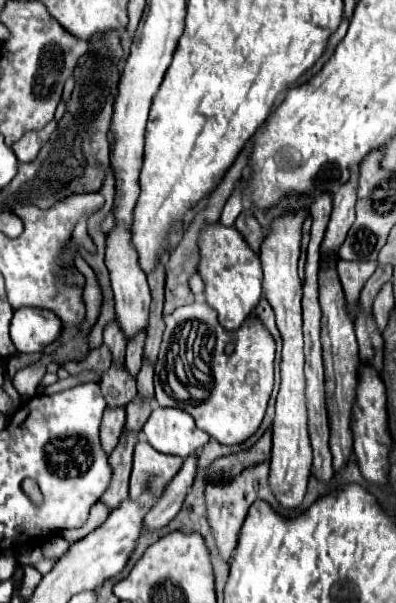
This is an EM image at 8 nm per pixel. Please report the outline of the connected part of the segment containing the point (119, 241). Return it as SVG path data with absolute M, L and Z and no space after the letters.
M119 227L119 231L111 233L111 239L107 239L105 249L105 265L111 275L111 287L115 293L115 313L117 323L125 335L125 341L135 339L139 333L143 333L149 325L149 307L151 307L151 291L147 285L147 277L143 271L139 271L139 263L135 259L135 249L131 247L131 237L127 235L127 227Z

